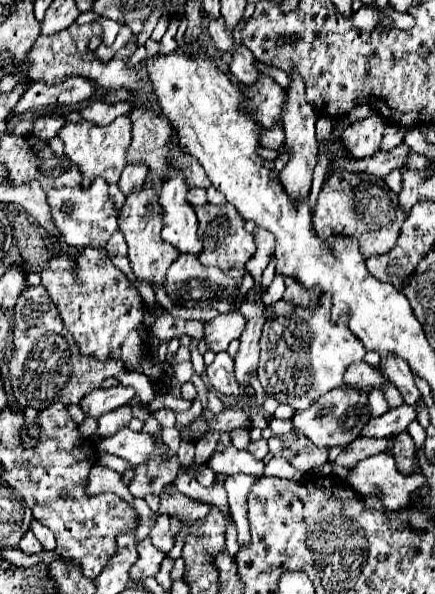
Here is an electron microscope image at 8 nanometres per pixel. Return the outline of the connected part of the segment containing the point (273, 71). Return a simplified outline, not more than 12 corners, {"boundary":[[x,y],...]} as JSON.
{"boundary":[[259,61],[261,73],[273,78],[283,89],[289,85],[285,71]]}

